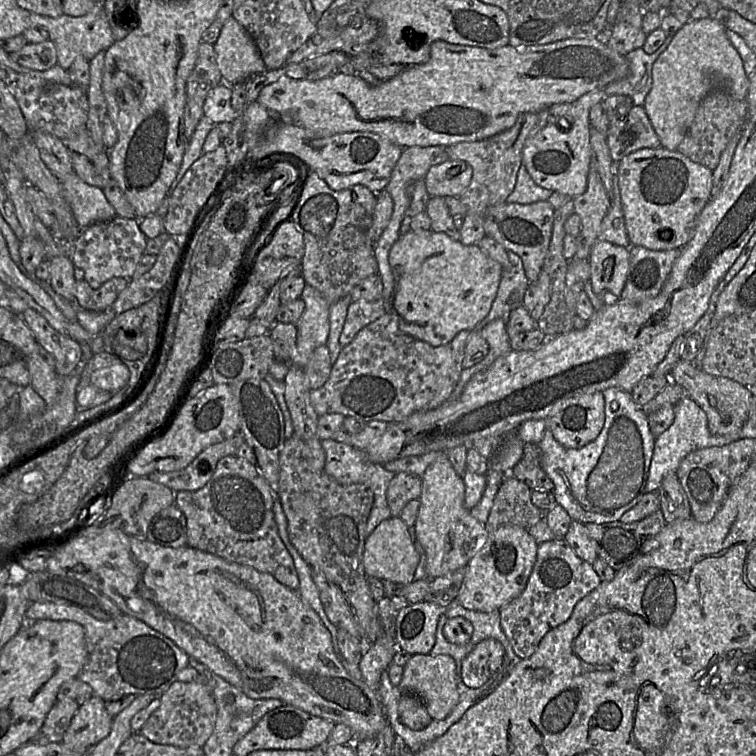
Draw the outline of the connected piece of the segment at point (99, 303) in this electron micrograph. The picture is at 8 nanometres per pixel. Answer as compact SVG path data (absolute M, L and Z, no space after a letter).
M76 268L75 276L74 302L80 308L96 311L109 308L129 281L125 277L113 277L95 289L84 279L81 269Z

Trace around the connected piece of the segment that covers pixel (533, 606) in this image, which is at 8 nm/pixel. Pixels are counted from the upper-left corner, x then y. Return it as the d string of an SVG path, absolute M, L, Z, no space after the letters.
M564 538L539 544L525 589L500 609L501 627L516 655L521 659L532 656L545 634L566 622L576 604L600 584L592 565L580 559Z

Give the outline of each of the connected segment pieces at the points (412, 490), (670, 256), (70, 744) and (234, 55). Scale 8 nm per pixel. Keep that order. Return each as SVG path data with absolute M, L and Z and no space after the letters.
M399 472L394 475L387 488L387 503L393 517L400 517L405 505L419 499L422 491L420 477Z
M629 247L629 270L621 299L640 302L656 297L663 288L680 250L651 250Z
M92 695L82 705L71 720L61 744L79 755L107 737L111 731L113 717L105 708L105 701Z
M233 17L224 23L213 46L217 66L229 85L267 70L253 38Z

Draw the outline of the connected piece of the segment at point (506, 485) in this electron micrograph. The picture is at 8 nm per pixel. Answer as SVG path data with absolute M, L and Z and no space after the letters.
M509 475L498 488L485 526L490 531L505 525L528 529L544 518L547 511L532 503L527 484Z

